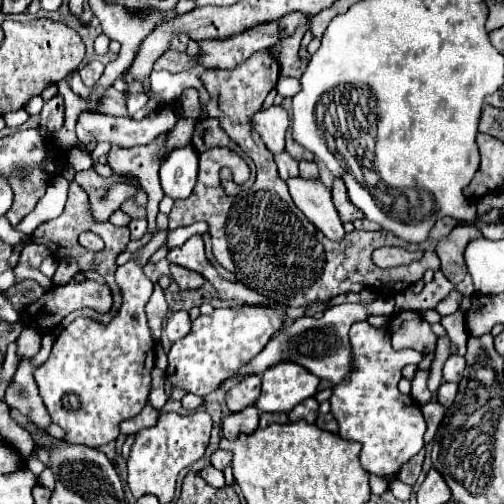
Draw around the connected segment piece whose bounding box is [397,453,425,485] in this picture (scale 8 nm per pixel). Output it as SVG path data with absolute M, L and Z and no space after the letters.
M417 453L415 457L411 457L401 469L399 469L399 473L397 473L397 479L401 481L401 483L407 483L407 485L413 485L415 481L417 481L417 477L419 477L419 473L421 473L421 463L423 463L423 455L425 453Z

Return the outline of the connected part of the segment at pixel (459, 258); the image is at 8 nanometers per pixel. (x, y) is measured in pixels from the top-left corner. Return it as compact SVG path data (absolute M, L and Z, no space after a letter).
M457 225L451 229L451 233L447 237L437 241L435 253L441 259L441 271L453 285L457 285L467 275L465 261L463 261L465 243L469 243L469 239L477 239L477 237L481 237L481 231L477 227Z

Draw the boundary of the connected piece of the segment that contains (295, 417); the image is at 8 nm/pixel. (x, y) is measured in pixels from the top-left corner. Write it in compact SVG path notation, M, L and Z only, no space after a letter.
M311 397L311 399L305 399L303 403L299 403L291 413L289 413L289 421L295 423L295 421L301 421L305 419L307 423L315 423L317 419L317 409L319 409L319 403Z

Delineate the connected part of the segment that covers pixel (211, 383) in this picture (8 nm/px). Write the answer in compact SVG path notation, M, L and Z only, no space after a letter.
M227 307L215 309L211 315L199 315L193 321L191 331L173 343L169 351L167 377L171 385L181 387L195 395L209 395L219 389L221 383L231 377L247 359L253 359L263 347L265 341L279 331L283 325L283 309L275 307Z

